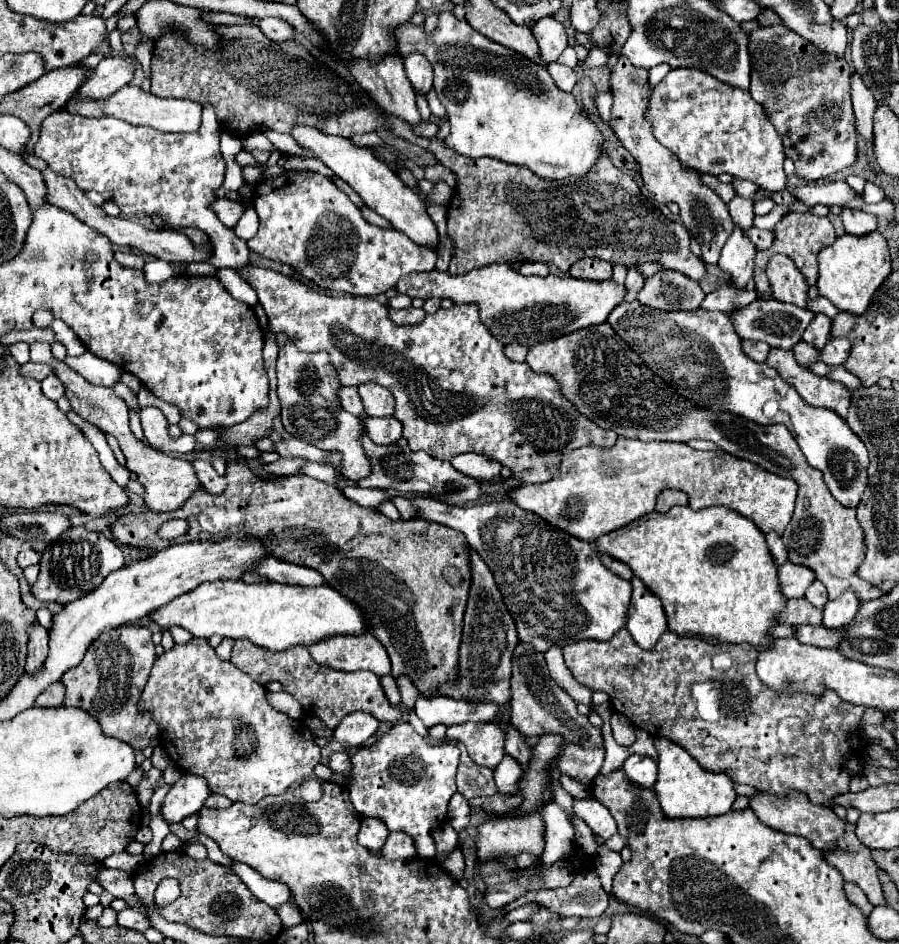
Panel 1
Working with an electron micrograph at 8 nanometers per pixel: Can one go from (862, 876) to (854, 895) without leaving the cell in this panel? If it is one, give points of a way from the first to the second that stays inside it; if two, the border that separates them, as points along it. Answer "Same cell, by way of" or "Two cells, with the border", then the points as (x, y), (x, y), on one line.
Two cells, with the border (844, 883), (852, 883), (852, 885), (859, 886), (874, 907)

